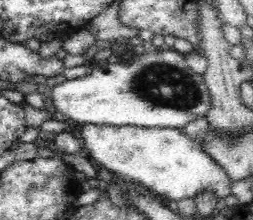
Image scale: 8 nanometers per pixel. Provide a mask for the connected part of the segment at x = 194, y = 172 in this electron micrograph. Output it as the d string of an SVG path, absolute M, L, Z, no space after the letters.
M84 125L81 130L83 144L88 148L89 158L98 166L107 168L112 173L118 173L122 177L129 178L133 182L151 190L153 194L166 200L186 200L194 198L200 192L213 192L219 198L226 198L231 194L233 180L226 170L217 163L200 143L186 136L186 132L180 132L176 127L152 127L138 126L100 126Z

